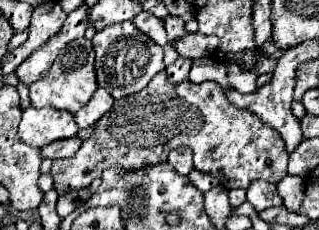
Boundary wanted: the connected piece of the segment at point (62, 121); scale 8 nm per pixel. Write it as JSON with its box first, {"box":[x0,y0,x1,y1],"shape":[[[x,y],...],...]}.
{"box":[18,108,78,148],"shape":[[[28,108],[22,116],[22,122],[18,126],[20,138],[36,148],[42,148],[44,144],[50,144],[54,140],[62,138],[74,138],[78,132],[78,126],[74,122],[74,114],[68,110],[56,110],[56,108]]]}

